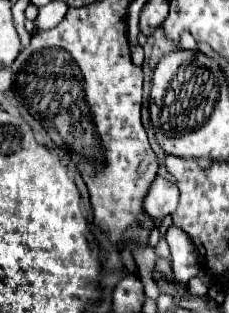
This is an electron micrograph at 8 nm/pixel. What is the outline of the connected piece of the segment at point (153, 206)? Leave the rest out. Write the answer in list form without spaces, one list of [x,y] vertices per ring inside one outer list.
[[[157,175],[143,199],[143,211],[149,217],[171,215],[171,211],[177,207],[177,199],[179,199],[179,191],[175,181]]]

